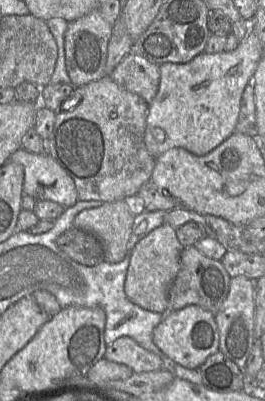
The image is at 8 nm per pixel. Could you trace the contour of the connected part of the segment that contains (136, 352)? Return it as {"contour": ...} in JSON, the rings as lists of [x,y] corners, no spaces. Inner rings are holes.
{"contour":[[[122,336],[107,346],[104,358],[130,367],[134,373],[164,368],[162,359],[140,346],[133,338]]]}

